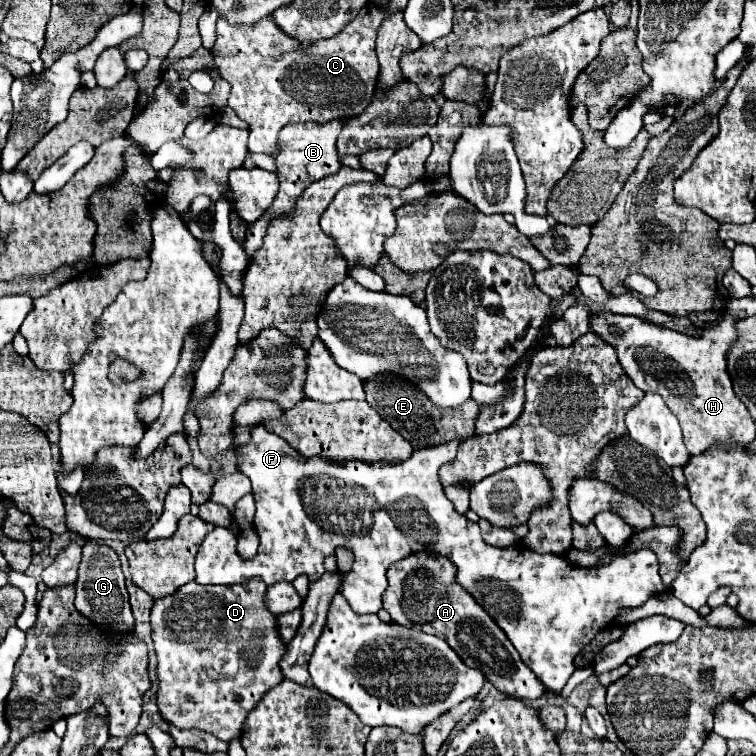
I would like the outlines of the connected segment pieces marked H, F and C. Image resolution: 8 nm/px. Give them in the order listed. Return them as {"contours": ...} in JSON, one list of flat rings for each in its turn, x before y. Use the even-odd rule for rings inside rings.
{"contours":[[[611,312,591,314,591,330,615,348,619,356,619,364,623,366,625,374,635,382,637,388,641,388,643,392,659,394,665,400,665,404,681,424,683,440,691,456,699,456,715,444,749,444,751,440,755,440,755,422,751,420,743,402,737,398,733,390,733,380,727,372,727,348,731,348,731,344,735,344,737,340,735,318,731,314,725,314,719,322,707,326,703,336,687,336,663,328,659,324,645,322,635,316,623,316]],[[257,426,251,434,251,444,237,448,237,456,241,456,239,470,253,484,253,496,257,504,253,526,261,538,259,554,253,560,239,558,235,550,235,534,229,528,215,528,203,540,195,558,195,581,199,584,243,584,249,578,259,576,269,586,279,580,293,582,301,574,315,582,323,574,323,560,339,546,345,546,355,554,355,562,353,570,344,578,341,593,357,614,375,614,381,610,381,594,387,588,387,568,391,564,411,556,413,552,447,556,447,560,457,566,459,584,503,628,511,644,517,648,521,660,551,692,561,692,569,676,575,672,573,658,585,648,587,642,595,638,595,634,611,624,619,608,645,604,651,596,665,590,659,578,657,556,651,550,637,550,633,554,615,558,611,564,583,570,573,566,567,558,555,554,537,554,525,546,489,546,481,538,479,526,455,512,453,504,443,494,443,486,439,484,439,468,455,458,459,440,435,448,415,450,405,462,393,466,365,462,343,462,341,466,335,466,323,458,303,458,283,438,277,438,263,426]],[[369,2,357,14,357,18,351,20,343,28,343,32,339,32,339,36,313,42,307,46,283,34,271,18,265,18,253,26,245,26,245,24,231,26,223,18,219,18,217,20,217,40,211,48,211,56,213,56,215,70,219,72,219,76,231,84,229,108,233,108,235,114,241,120,249,122,251,126,249,150,275,156,279,128,291,122,327,124,331,120,347,120,351,116,359,116,369,106,371,96,377,86,379,62,375,54,375,32,387,17,387,12,385,16,379,6]]]}

